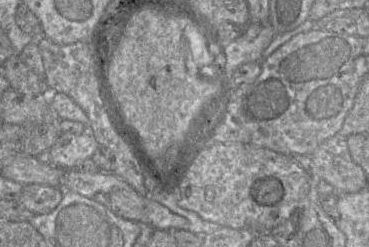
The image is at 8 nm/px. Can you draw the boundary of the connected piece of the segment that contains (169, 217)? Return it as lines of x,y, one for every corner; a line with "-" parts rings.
77,168
65,170
63,189
75,191
103,204
118,216
137,223
151,225
154,229
167,231
189,230
189,221
185,217
173,213
169,208
153,200
150,196
139,194
126,181
117,177
112,172
101,170
97,173
87,173

